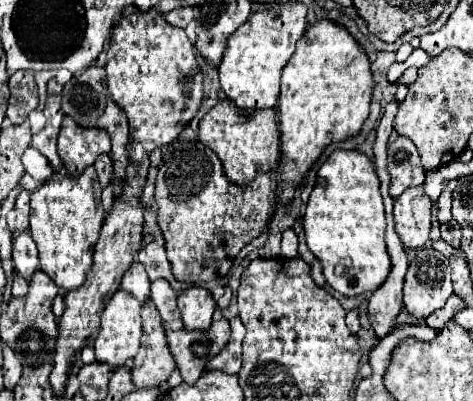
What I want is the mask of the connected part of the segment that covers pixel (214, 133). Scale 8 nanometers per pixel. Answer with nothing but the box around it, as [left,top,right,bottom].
[199,100,281,186]

